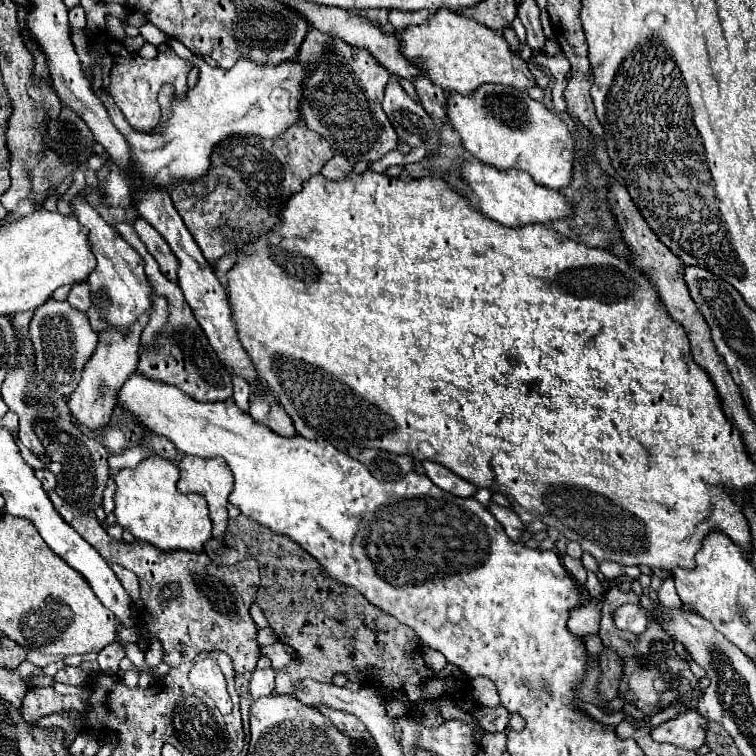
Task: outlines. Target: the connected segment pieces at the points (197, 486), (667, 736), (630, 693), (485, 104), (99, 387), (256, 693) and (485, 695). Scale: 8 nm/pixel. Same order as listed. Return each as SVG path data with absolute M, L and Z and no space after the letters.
M184 456L178 462L180 480L178 490L182 494L196 492L208 500L210 518L214 522L214 538L224 534L224 526L228 522L228 492L232 492L232 472L224 458L200 458L200 456Z
M684 710L676 718L662 722L652 730L656 742L668 742L678 748L698 750L706 742L708 718L700 716L696 710Z
M612 586L606 594L600 622L600 638L604 646L614 648L624 658L624 678L620 684L620 696L628 702L634 702L636 708L640 708L646 716L658 714L676 702L686 708L696 708L704 690L698 686L700 678L690 672L688 662L674 650L674 640L656 622L648 624L648 630L642 634L618 630L614 624L614 612L622 604L640 604L640 596L636 592L622 592L618 586Z
M488 84L466 96L450 94L446 110L452 128L462 136L462 146L480 162L498 170L526 170L536 182L552 190L570 186L576 140L564 120L526 92Z
M148 312L142 314L130 326L130 330L126 334L122 334L116 328L106 328L106 330L100 332L98 346L96 346L92 358L88 360L88 364L86 364L86 368L82 372L82 380L76 386L76 390L70 394L68 408L70 408L70 414L72 414L76 424L98 430L98 428L104 428L110 422L110 416L112 416L114 406L118 402L116 394L124 386L124 382L130 378L130 374L134 374L134 370L136 370L138 356L140 356L140 352L138 352L140 334L142 334L144 326L148 324L148 318L150 318Z
M268 668L268 670L254 670L252 678L250 678L250 694L252 698L262 698L262 696L270 696L274 692L274 678L276 678L276 670Z
M480 676L480 678L470 680L470 692L482 706L500 706L498 690L496 690L494 682L488 678Z

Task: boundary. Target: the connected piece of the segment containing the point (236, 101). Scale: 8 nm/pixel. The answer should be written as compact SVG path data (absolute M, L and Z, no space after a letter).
M170 40L168 44L178 56L200 68L200 80L194 88L188 90L184 98L172 100L170 116L166 122L160 122L158 128L150 132L134 132L120 114L120 108L114 104L114 100L108 98L102 88L96 90L96 96L108 108L112 124L130 146L128 170L134 172L132 178L128 178L124 170L110 160L108 178L104 182L98 180L96 188L86 184L82 190L88 204L96 208L112 228L116 228L120 222L134 224L136 218L140 218L132 198L140 186L160 186L170 190L176 182L196 182L208 174L212 150L228 136L252 134L258 138L274 140L300 120L302 82L310 72L304 70L300 62L288 60L276 66L266 66L248 58L240 58L230 70L224 70L202 62L201 58L177 40Z

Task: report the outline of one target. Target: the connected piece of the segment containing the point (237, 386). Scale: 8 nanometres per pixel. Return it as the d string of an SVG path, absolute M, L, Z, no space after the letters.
M232 374L232 384L234 384L234 400L242 410L248 410L248 398L250 398L250 384L244 382L242 376Z

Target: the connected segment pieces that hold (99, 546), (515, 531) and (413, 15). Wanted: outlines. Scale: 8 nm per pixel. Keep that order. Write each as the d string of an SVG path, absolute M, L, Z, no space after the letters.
M54 490L48 492L48 496L50 496L56 512L72 528L76 528L78 534L84 540L88 540L108 564L120 564L120 566L132 570L138 576L138 580L140 580L140 600L142 600L142 610L139 613L138 620L144 622L148 638L156 638L162 644L164 662L168 666L174 668L174 666L180 666L182 662L190 662L202 652L222 650L222 652L230 654L230 658L234 660L234 670L238 674L252 672L256 668L256 662L260 658L260 646L256 642L258 626L250 618L250 606L252 606L252 602L256 598L256 590L258 590L258 582L260 582L258 562L242 560L242 562L236 562L232 566L216 566L216 564L212 564L212 560L204 552L202 554L184 552L184 550L164 552L164 550L158 550L156 546L152 546L152 544L148 544L144 540L134 540L132 544L128 544L124 540L114 540L102 528L102 524L98 522L94 510L80 512L76 506L72 506L64 498L60 498Z
M490 502L490 504L488 504L488 510L490 510L492 516L494 516L502 526L504 526L506 534L508 534L512 540L518 540L518 538L522 536L524 526L522 526L520 518L518 518L510 508L502 508L502 506Z
M392 10L390 12L390 24L394 30L406 30L408 26L424 24L428 20L430 12L428 10L416 10L416 12L402 12L402 10Z

